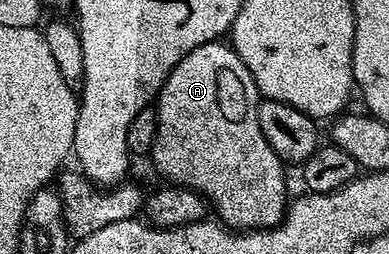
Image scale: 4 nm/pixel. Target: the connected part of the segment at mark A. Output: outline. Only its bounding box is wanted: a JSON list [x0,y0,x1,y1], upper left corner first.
[152,40,286,230]

